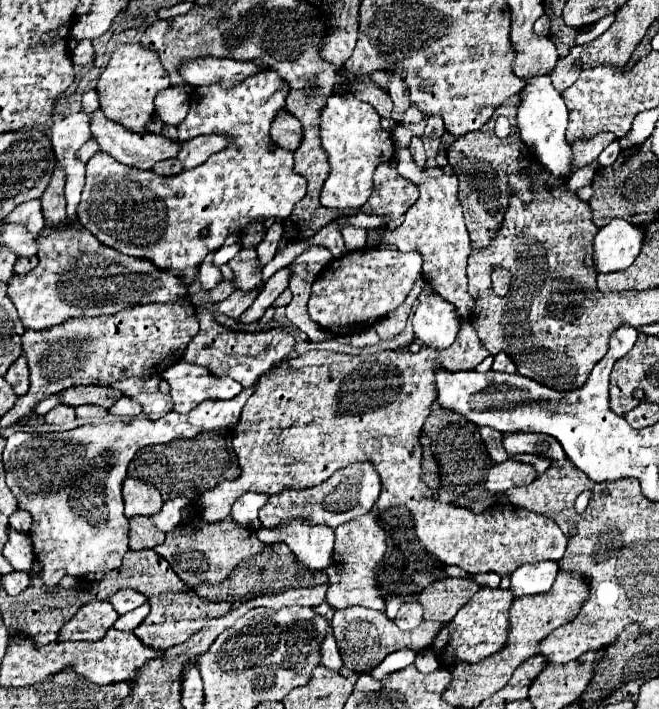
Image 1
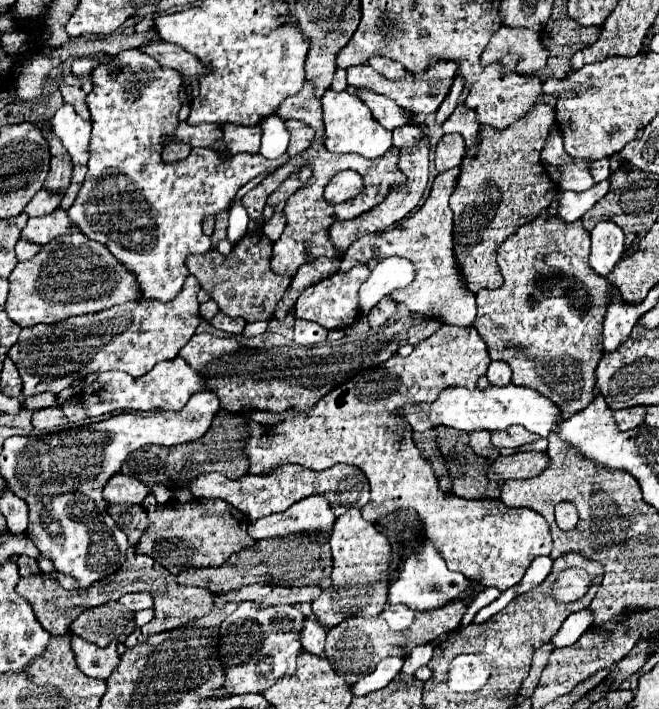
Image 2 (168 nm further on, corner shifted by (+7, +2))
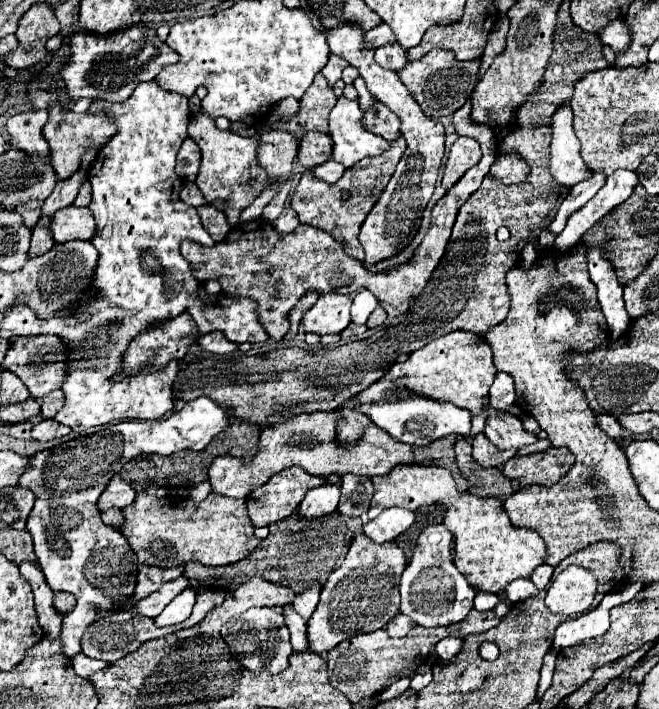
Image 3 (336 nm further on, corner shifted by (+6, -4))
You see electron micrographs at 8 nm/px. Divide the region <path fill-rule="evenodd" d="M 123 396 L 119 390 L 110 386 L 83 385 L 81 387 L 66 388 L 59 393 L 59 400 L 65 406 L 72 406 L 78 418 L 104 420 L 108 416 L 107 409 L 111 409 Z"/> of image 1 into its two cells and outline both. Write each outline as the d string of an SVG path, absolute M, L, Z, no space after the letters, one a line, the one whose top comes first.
M83 385L81 387L66 388L59 393L59 400L65 406L95 405L103 409L111 409L112 404L116 403L123 396L119 390L110 386Z
M88 404L77 406L75 409L75 414L78 418L92 419L94 421L104 420L104 418L108 416L107 411L102 407Z

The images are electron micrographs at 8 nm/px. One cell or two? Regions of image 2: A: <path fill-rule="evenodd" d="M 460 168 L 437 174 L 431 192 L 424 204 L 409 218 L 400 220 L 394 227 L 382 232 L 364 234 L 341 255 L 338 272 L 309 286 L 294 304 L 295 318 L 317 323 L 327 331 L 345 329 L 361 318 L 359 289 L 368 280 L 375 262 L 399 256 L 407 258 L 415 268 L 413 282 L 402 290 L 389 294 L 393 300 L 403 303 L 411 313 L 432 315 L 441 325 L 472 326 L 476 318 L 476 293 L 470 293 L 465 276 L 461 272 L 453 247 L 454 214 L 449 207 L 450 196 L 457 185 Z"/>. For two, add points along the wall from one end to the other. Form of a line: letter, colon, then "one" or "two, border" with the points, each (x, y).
A: two, border (371, 264), (358, 262), (348, 269), (338, 272)

